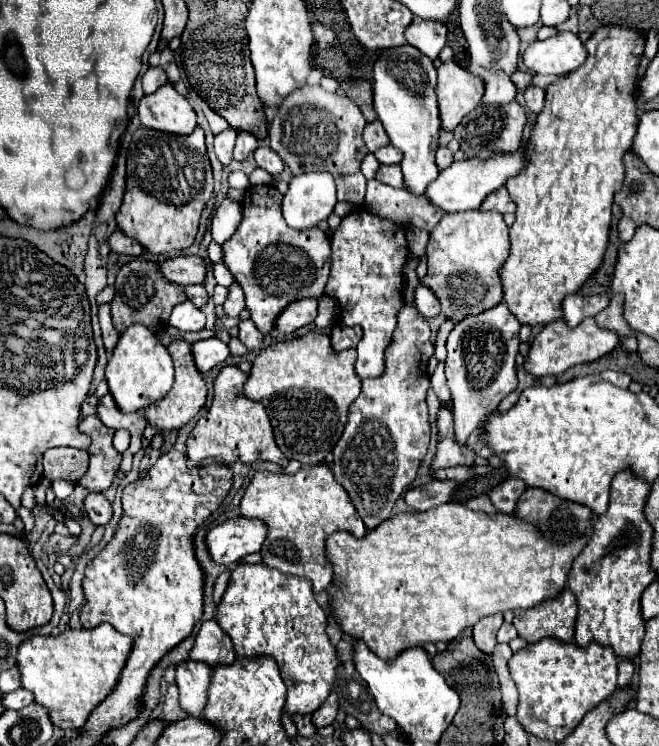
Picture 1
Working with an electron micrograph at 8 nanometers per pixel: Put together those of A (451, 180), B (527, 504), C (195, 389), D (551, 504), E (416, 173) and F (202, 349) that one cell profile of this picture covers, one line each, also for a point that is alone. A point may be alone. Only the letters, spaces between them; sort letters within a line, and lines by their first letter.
A
B D
C
E
F

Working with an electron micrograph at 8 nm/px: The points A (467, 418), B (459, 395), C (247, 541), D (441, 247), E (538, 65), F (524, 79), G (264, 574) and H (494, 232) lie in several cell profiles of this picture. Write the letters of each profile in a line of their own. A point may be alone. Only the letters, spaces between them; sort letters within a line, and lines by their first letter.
A B
C
D H
E
F
G

